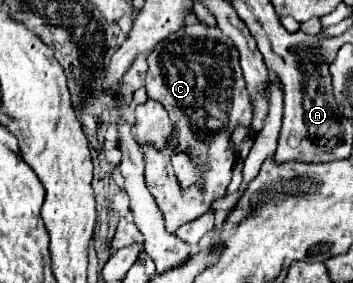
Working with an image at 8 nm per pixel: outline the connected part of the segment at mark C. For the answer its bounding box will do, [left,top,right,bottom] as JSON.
[141,21,253,233]

